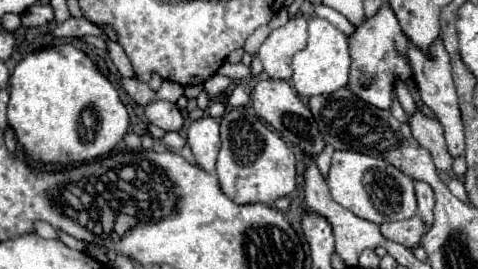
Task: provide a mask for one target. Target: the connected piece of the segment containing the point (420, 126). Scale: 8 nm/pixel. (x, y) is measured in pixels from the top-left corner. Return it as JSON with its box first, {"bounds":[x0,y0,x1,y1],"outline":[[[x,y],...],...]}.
{"bounds":[408,108,454,170],"outline":[[[416,108],[416,112],[408,116],[408,124],[410,124],[412,136],[416,138],[416,142],[432,154],[436,168],[450,170],[454,160],[446,150],[442,126],[436,120],[432,120],[430,116],[426,116],[420,108]]]}

